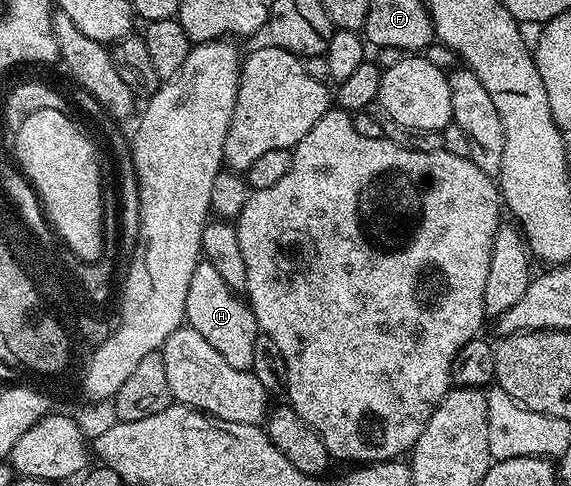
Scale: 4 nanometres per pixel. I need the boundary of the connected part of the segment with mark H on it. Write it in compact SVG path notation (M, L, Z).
M201 260L194 267L194 275L190 275L190 291L186 291L186 311L184 319L187 328L198 331L226 363L235 369L251 370L254 363L254 339L260 331L260 325L256 322L256 316L252 314L252 307L241 294L235 293L230 287L226 287L222 275L210 267L210 263Z

